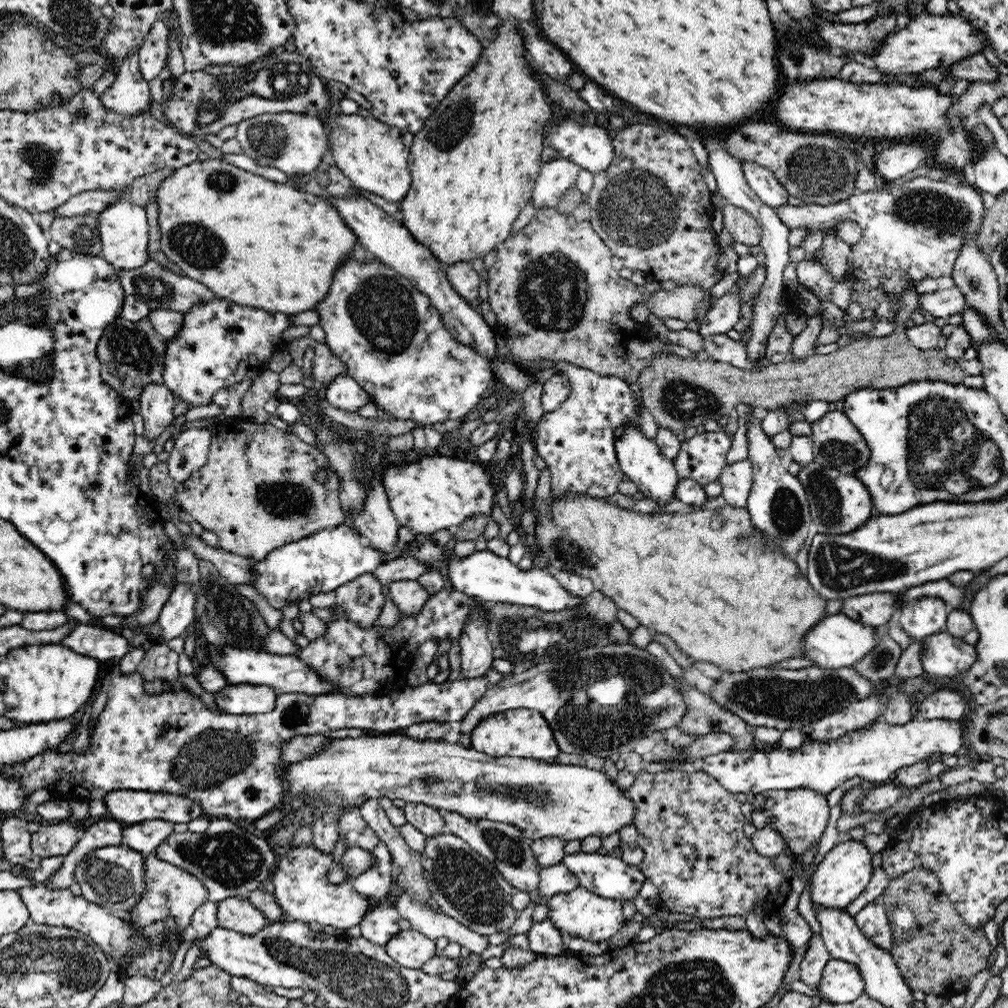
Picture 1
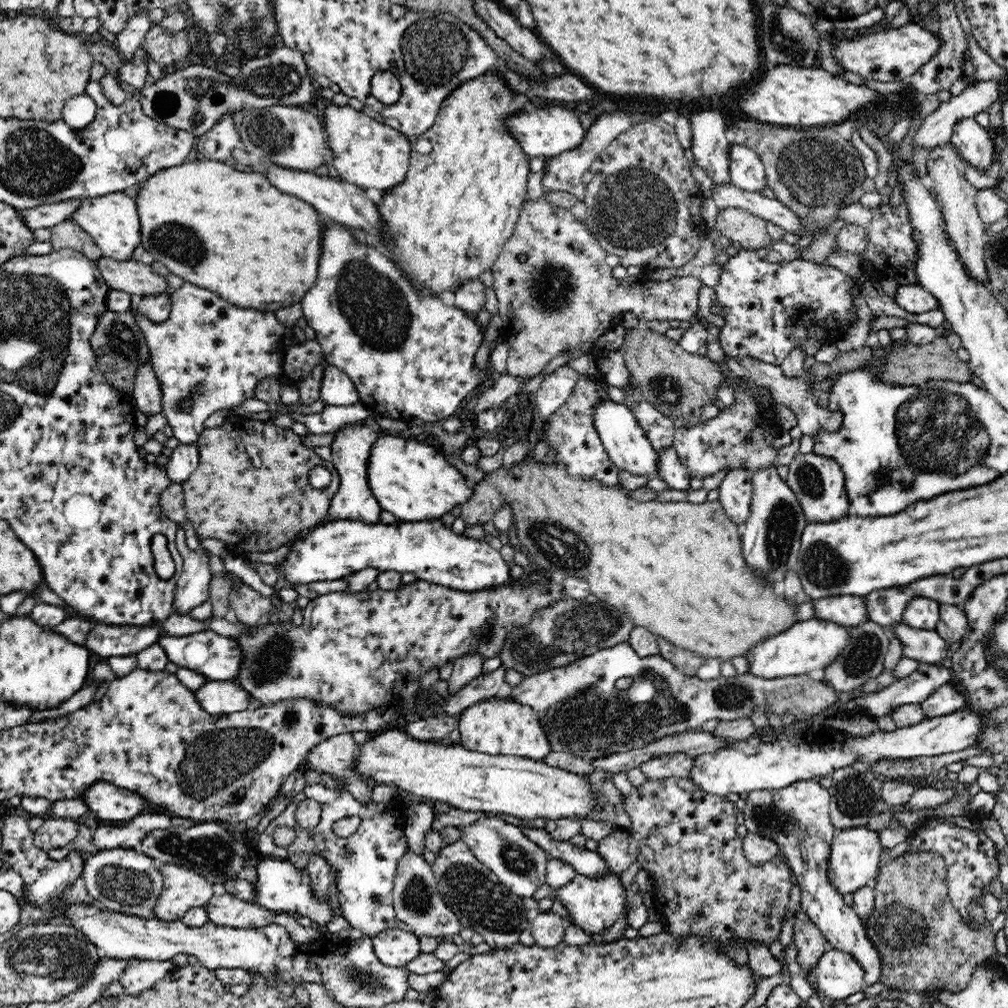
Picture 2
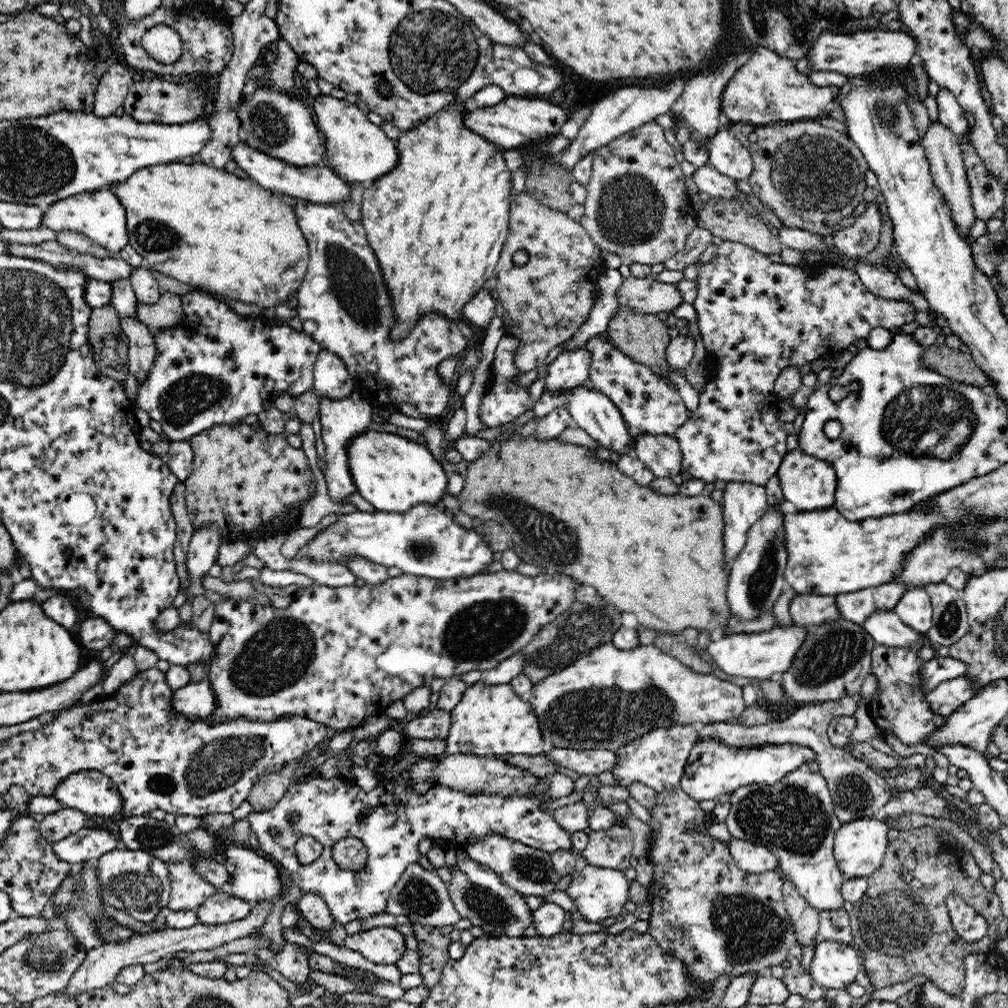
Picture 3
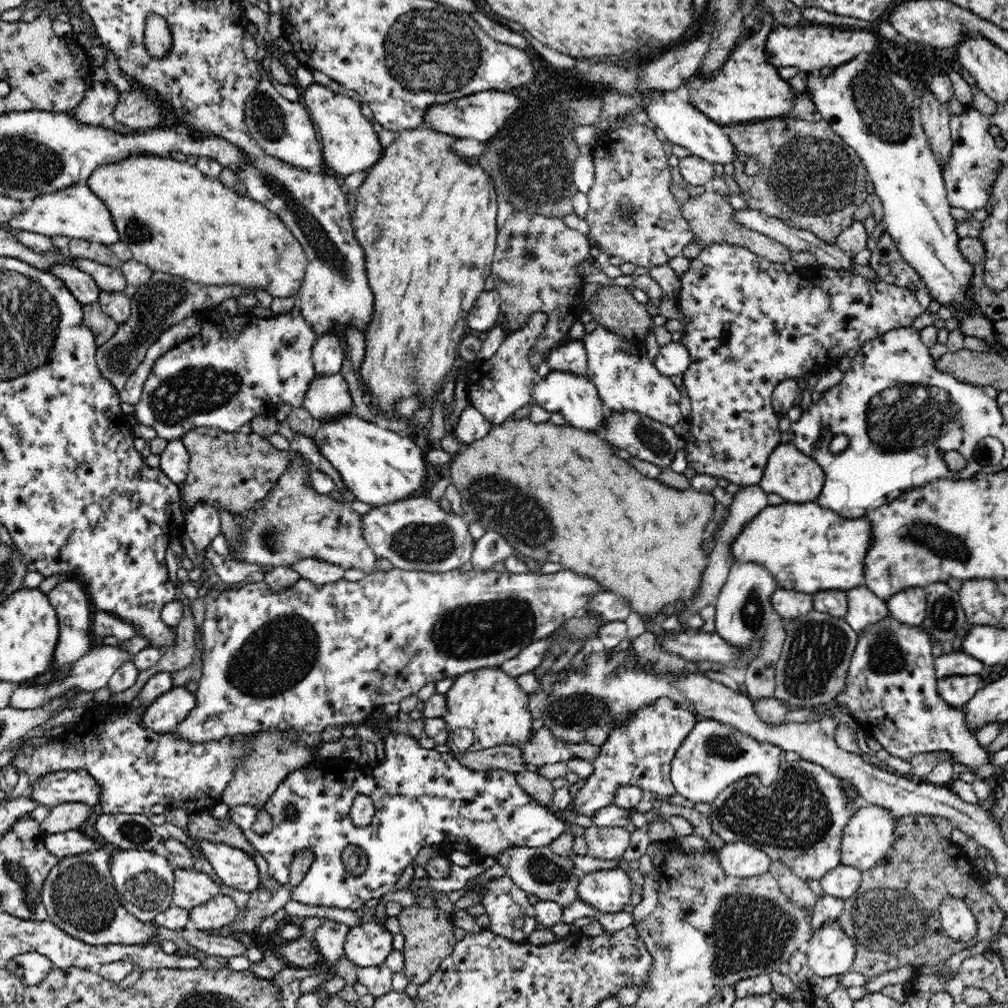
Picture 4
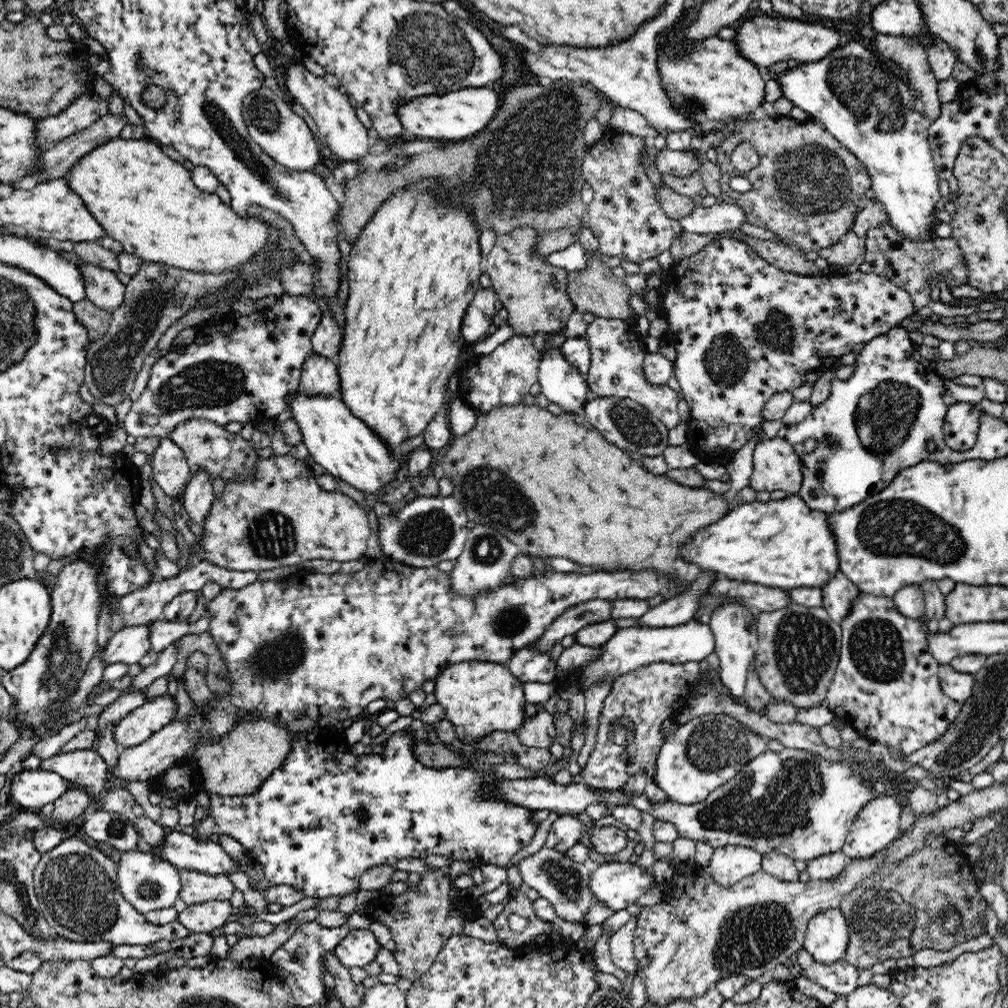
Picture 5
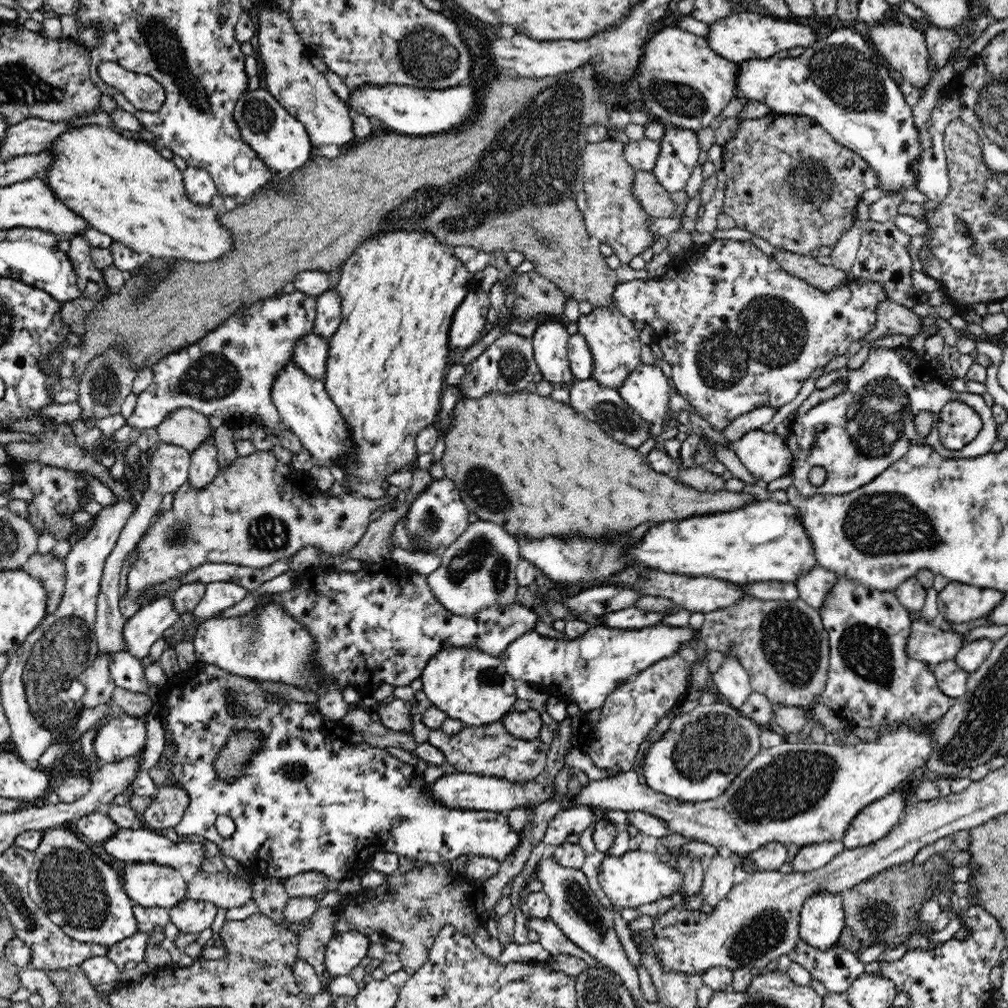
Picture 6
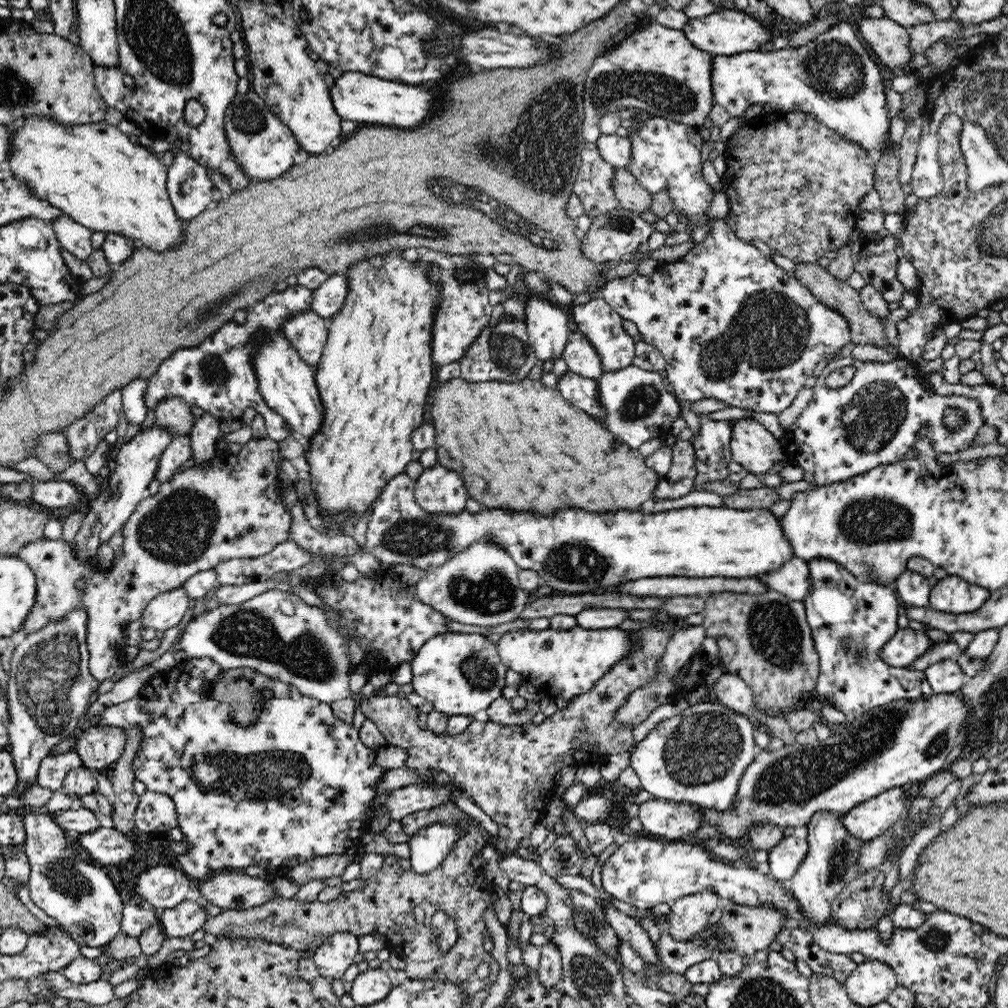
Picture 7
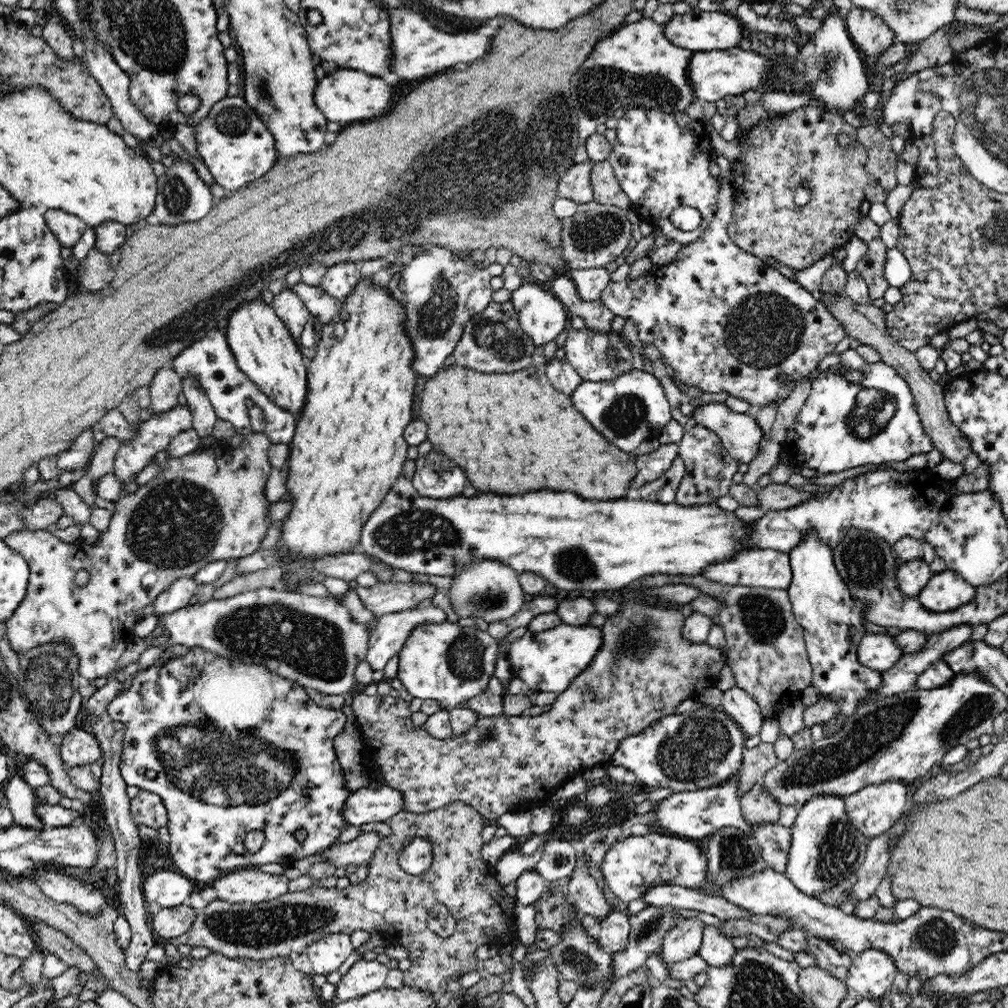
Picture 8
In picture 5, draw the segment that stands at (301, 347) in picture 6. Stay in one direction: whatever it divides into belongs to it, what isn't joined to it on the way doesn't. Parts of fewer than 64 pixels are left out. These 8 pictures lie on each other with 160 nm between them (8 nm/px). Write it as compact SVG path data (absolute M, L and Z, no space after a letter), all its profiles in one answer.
M312 351L306 357L301 372L299 390L306 395L339 396L340 377L335 359Z

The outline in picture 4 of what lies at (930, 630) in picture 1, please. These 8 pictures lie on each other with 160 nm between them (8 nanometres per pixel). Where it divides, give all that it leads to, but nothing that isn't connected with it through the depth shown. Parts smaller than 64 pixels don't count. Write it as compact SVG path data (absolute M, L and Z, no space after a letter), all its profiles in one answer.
M910 587L887 600L890 615L903 624L921 626L927 609L927 598L922 587Z

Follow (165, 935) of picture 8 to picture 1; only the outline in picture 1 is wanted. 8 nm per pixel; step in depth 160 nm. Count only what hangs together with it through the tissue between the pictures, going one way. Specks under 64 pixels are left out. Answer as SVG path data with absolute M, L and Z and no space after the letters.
M225 898L217 906L219 925L228 930L253 935L259 933L270 922L247 898Z

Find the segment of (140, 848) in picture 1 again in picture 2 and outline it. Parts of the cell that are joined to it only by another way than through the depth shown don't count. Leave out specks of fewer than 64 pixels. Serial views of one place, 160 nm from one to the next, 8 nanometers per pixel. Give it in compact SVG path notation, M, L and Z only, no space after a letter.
M146 812L127 821L125 826L107 826L100 823L91 836L95 851L133 849L148 831L170 827L171 815L160 812Z

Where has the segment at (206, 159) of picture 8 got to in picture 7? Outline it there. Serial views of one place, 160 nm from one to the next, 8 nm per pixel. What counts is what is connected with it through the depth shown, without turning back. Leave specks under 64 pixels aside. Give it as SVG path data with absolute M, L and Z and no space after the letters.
M254 91L245 94L237 93L226 107L224 132L236 163L242 166L242 171L253 182L268 181L280 177L286 170L292 168L293 159L300 151L298 141L292 131L284 122L280 122L271 107Z

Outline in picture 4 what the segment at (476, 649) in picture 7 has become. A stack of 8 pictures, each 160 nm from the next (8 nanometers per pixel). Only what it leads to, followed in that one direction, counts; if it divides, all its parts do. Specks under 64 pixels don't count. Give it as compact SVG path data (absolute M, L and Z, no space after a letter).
M482 668L456 677L450 690L446 692L446 705L448 708L443 717L450 734L456 728L466 728L472 732L473 742L467 748L468 751L481 751L498 745L514 745L522 748L535 731L532 727L532 714L528 709L528 694L522 691L515 678L506 675L500 668Z

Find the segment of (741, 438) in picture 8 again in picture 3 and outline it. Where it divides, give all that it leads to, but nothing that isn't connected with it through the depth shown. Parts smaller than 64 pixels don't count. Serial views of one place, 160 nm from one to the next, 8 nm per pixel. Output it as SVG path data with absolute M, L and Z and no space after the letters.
M797 448L784 455L777 475L785 500L792 502L798 510L811 511L833 507L837 476L828 462L810 456Z

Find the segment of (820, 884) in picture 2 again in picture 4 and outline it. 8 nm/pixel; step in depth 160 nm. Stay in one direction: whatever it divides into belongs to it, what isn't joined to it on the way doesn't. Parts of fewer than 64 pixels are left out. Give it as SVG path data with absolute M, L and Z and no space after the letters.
M782 759L777 778L764 786L755 776L746 776L727 786L712 802L708 814L712 832L725 843L745 842L763 850L772 861L782 861L800 879L820 880L824 873L841 863L841 840L848 820L854 814L848 805L848 795L832 772L818 764L796 760L787 762Z

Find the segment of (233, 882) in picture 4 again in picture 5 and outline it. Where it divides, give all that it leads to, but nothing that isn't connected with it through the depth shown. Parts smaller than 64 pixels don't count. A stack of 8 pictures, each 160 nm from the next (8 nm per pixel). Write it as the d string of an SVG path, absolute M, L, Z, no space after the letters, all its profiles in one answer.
M176 829L169 830L165 842L154 854L173 864L177 869L196 870L206 874L224 874L240 870L216 838L193 838Z

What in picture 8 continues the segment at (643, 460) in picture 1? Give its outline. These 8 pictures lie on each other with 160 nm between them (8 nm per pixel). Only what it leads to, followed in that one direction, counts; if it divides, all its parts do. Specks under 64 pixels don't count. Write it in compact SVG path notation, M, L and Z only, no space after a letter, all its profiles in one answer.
M532 280L525 281L512 292L511 303L520 326L536 346L554 340L566 326L566 310L547 286Z

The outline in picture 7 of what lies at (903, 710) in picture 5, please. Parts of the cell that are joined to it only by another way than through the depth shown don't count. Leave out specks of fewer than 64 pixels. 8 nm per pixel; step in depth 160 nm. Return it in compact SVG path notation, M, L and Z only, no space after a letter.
M815 558L807 562L811 587L803 598L808 625L812 628L812 639L820 656L820 676L816 680L817 697L823 703L844 714L848 723L861 714L878 706L886 706L902 699L926 700L934 696L924 671L906 667L892 667L880 659L884 644L898 632L898 606L902 605L892 586L868 583L855 577L842 565L828 558Z

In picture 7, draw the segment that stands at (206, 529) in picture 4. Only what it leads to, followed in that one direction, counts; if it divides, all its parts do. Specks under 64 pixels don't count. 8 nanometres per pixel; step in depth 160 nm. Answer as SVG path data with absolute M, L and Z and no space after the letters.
M205 411L202 418L196 418L189 437L192 447L192 457L196 465L208 465L219 454L217 442L220 434L220 420Z

